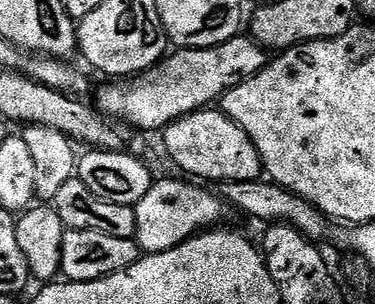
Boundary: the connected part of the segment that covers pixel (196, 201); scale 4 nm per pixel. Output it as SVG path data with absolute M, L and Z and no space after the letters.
M164 178L161 182L160 179L153 181L150 192L146 192L146 196L142 196L142 200L138 200L138 204L134 207L136 211L134 241L144 254L166 252L182 244L187 238L213 229L219 223L216 221L223 216L224 210L226 211L225 203L221 202L220 197L211 189L192 180L184 181L188 182L179 182L176 178Z

